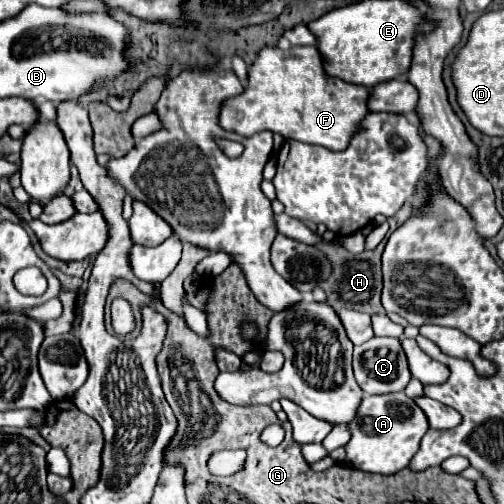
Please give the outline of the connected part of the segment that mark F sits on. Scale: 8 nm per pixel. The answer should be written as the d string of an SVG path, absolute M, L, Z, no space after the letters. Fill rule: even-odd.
M265 47L249 67L249 85L245 93L223 105L219 123L223 129L245 137L271 129L273 133L301 143L343 151L349 147L353 135L359 133L359 125L369 113L369 97L369 87L327 75L317 47L295 47L285 53L279 47Z

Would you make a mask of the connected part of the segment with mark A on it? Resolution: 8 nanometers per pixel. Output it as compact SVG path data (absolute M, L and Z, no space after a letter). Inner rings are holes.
M387 393L375 397L365 395L359 413L351 423L351 441L347 443L347 465L371 473L393 475L409 465L427 429L427 415L405 393Z

